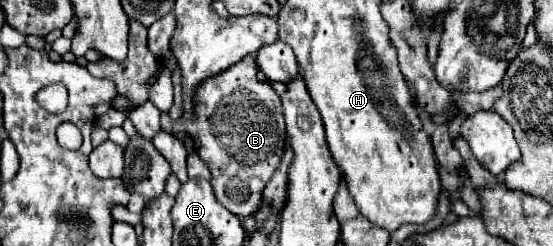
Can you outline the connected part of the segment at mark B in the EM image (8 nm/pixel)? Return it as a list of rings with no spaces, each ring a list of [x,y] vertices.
[[[247,55],[235,67],[207,79],[195,95],[197,119],[177,119],[171,123],[169,115],[161,115],[167,133],[187,131],[195,143],[197,155],[211,171],[211,185],[215,199],[237,217],[249,217],[259,207],[261,189],[279,167],[285,149],[285,121],[281,97],[273,91],[269,81],[257,79],[255,57]]]

